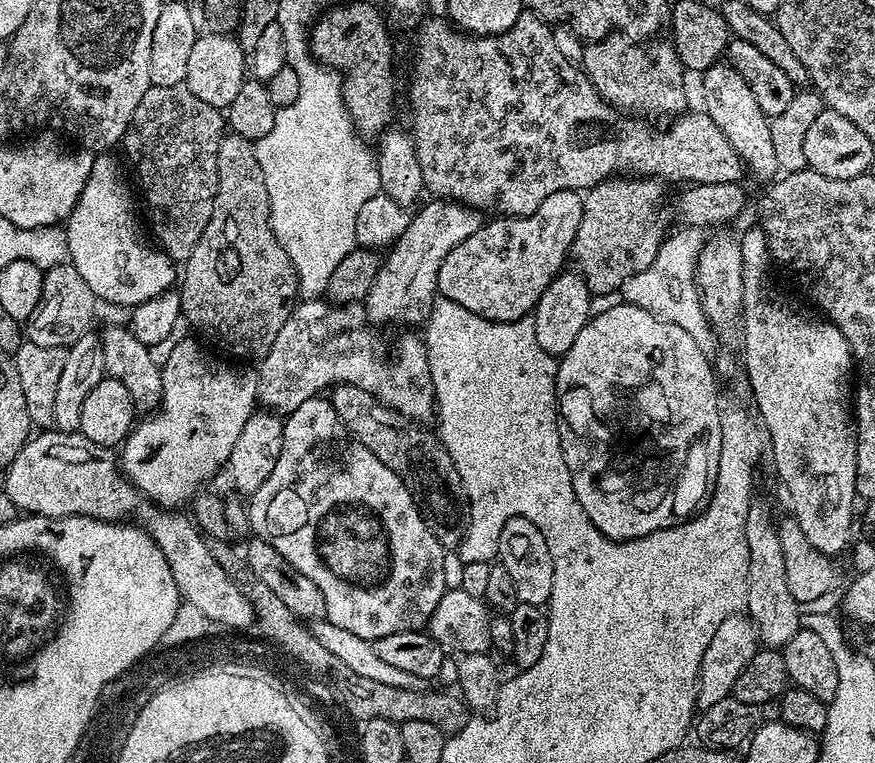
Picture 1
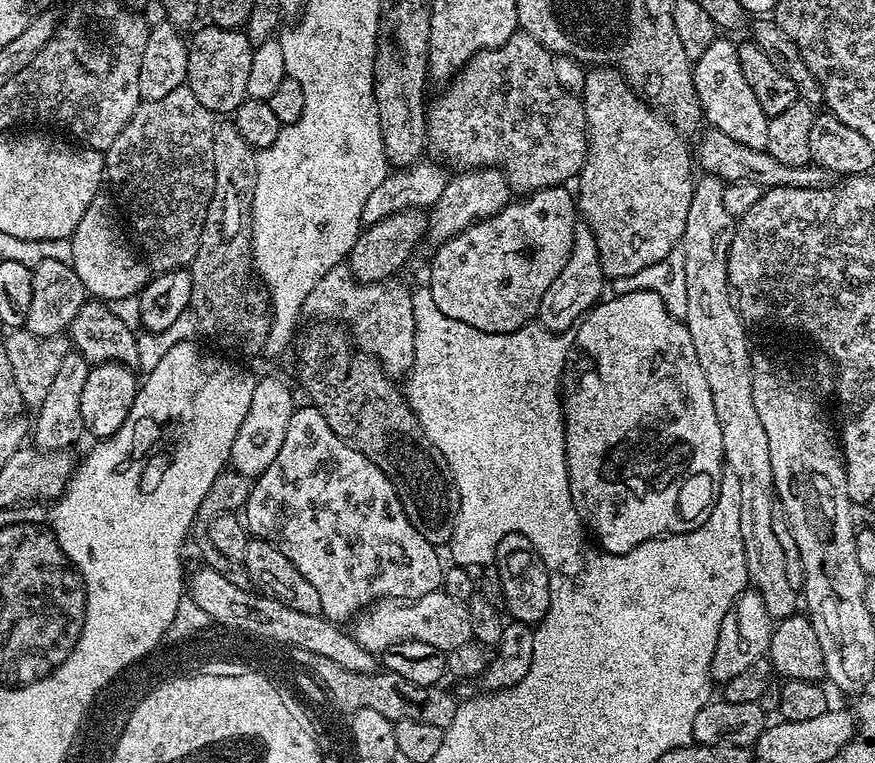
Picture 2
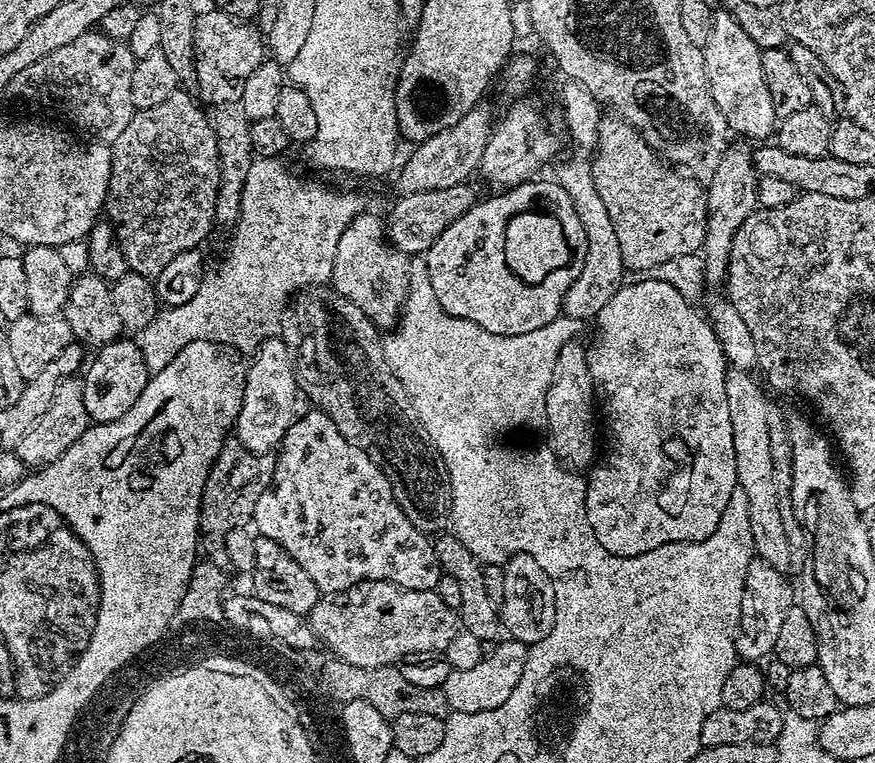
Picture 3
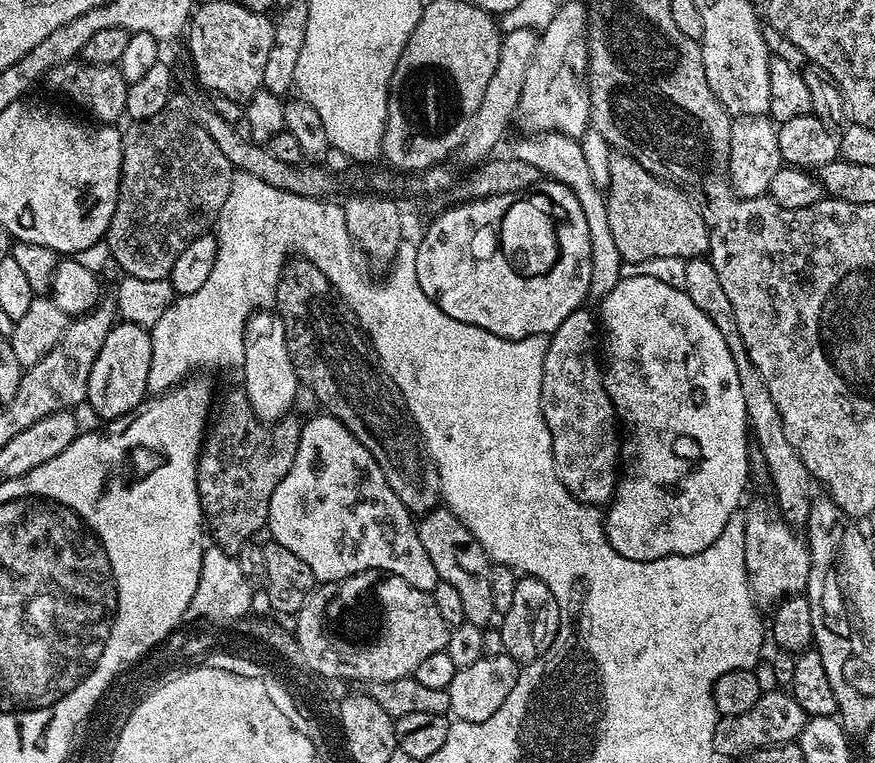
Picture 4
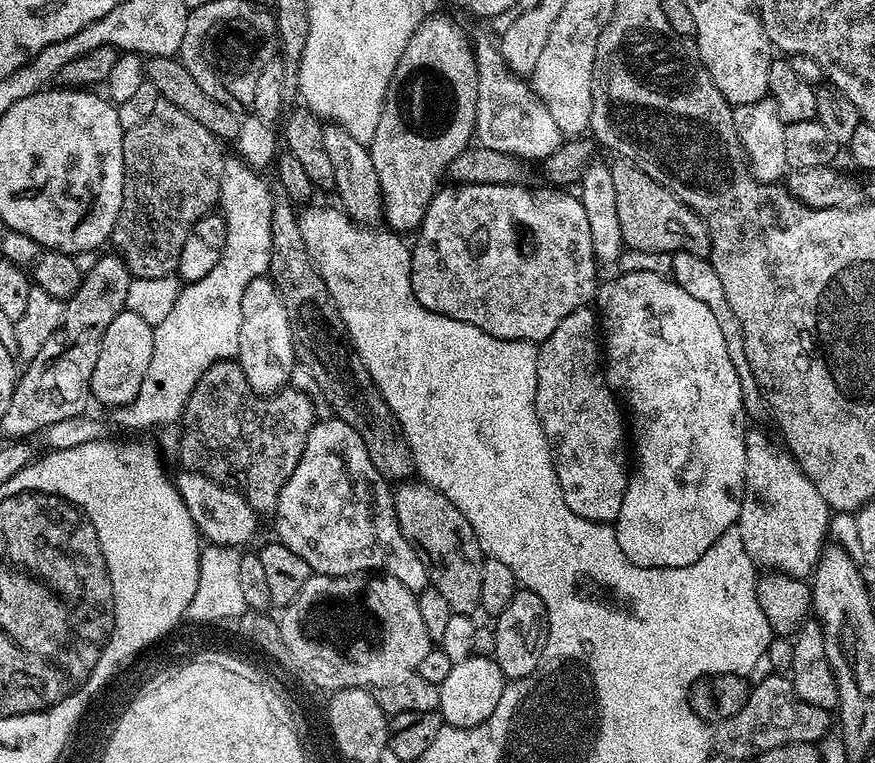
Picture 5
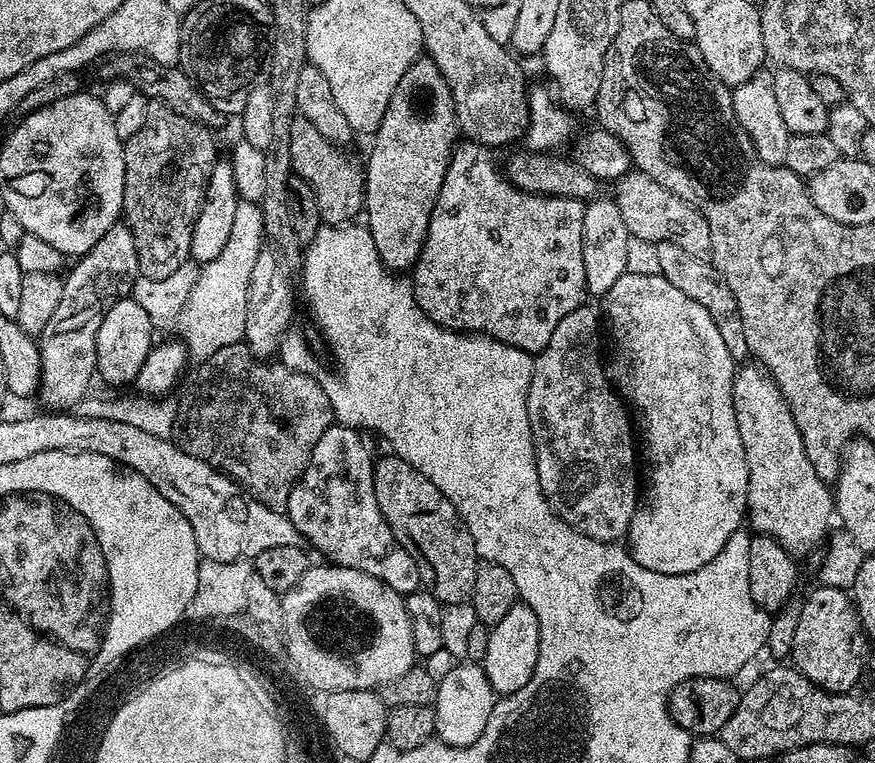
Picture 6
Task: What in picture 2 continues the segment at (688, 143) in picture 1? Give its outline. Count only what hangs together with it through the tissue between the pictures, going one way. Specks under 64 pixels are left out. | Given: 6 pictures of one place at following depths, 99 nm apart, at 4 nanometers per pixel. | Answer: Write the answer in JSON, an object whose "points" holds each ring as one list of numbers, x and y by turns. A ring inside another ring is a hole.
{"points":[[518,30,502,47,479,52,445,88,448,89,437,98,436,105,427,109,428,142,445,165,457,164,460,170,499,166,513,189,524,192,520,194,567,185,567,180,575,181,584,169,588,119,581,97,560,83,553,53,528,32],[708,130,708,133,700,140,700,156,698,152,698,164,704,167,703,171,710,176,718,176,725,182,734,180,755,180,761,189,770,188,827,188,833,183,833,173,828,172,822,166,809,162,806,166,786,166,786,162,778,162,774,154,770,154,762,148,751,148,742,146,742,142,734,142,734,138,729,138,726,134,715,130]]}

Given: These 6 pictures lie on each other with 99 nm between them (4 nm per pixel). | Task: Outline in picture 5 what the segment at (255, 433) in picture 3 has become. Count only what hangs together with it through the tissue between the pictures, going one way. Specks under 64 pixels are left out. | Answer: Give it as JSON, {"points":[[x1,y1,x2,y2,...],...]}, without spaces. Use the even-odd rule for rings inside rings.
{"points":[[267,275,254,278,246,290,242,290,240,307,240,329,238,330,238,354,235,359,240,365,246,382,255,392,270,396,289,383,292,376,292,364,297,363,296,351,292,345,290,318,286,306,282,306,280,292]]}

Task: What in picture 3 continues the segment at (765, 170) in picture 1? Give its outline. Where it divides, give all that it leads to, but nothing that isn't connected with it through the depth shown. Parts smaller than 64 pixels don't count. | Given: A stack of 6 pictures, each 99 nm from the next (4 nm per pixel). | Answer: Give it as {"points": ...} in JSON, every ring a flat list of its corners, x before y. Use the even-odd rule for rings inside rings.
{"points":[[716,10,712,13,712,24,702,51,708,93,714,106,718,106,724,115,725,125,748,140,767,141,773,135,778,117,770,106,769,94,761,76,761,48,743,33,730,12]]}

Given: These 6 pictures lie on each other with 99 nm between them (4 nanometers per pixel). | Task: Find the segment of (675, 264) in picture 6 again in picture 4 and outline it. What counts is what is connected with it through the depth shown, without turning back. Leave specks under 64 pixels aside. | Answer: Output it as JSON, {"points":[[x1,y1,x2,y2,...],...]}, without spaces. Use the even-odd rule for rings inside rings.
{"points":[[693,256,692,259,683,261,682,267,684,293,688,295,690,302,694,302,694,306,698,306,698,310,706,314,706,318,710,318,710,322,714,322,714,326,718,326,722,338,726,338,726,346,730,346,730,358,734,358,734,366,738,366,738,382,742,382,742,399,746,401,750,434,755,447,762,454,764,468,772,471,772,488,776,491,775,511,786,524,807,525,810,477,804,469,798,450,794,450,794,446,790,446,790,441,786,439,786,430,782,430,782,414,778,414,778,408,770,398,770,390,766,390,766,382,762,382,754,362,750,362,750,354,746,354,742,334,738,334,738,322,734,322,734,306,730,306,730,298,726,298,726,290,722,290,722,282,718,282,718,274,711,260,704,256]]}

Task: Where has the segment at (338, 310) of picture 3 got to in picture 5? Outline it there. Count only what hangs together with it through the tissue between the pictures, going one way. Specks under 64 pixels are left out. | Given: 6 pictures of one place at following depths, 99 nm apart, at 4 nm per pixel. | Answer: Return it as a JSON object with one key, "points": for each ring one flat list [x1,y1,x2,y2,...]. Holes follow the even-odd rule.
{"points":[[284,194,277,195,272,202,272,225,270,226,272,241,270,242,270,262,268,263,267,275,270,277,276,289,280,292,282,306,286,306,286,314,290,318,290,330,292,331,292,345,296,351,299,367,304,367,312,375,314,383,320,387,324,400,333,408,335,419,346,422,358,430,358,438,366,446,370,454,370,462,389,482,404,482,413,475,414,465,412,463,412,451,406,442,406,438,400,433,400,425,392,417,392,411,382,394,376,388,376,383,370,378,364,361,360,359,355,348,346,339,344,330,344,318,338,314,335,303,330,298,326,282,318,274,315,264,308,257,306,250,306,238,302,238,300,221,298,219,298,208,293,201]]}

